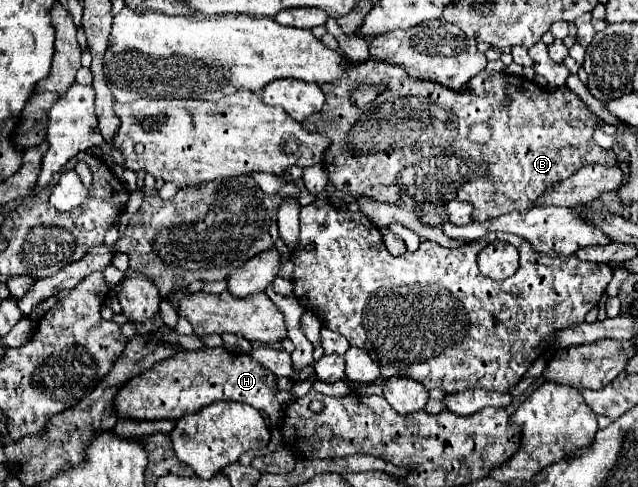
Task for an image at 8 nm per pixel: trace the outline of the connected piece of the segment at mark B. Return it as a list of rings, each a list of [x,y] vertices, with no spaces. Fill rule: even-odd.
[[[374,59],[364,63],[348,63],[346,73],[338,81],[322,85],[326,103],[318,113],[318,121],[338,121],[338,129],[348,131],[348,139],[334,139],[332,149],[328,149],[324,157],[330,185],[334,185],[338,191],[372,197],[376,201],[406,207],[412,211],[428,205],[442,207],[452,199],[470,201],[474,205],[474,221],[488,221],[514,209],[524,211],[532,207],[532,203],[548,187],[568,179],[584,165],[600,163],[612,167],[616,163],[614,151],[602,149],[594,143],[592,135],[598,129],[598,119],[572,91],[546,91],[530,79],[496,71],[480,71],[470,81],[470,87],[472,91],[452,93],[452,89],[438,83],[414,79],[396,65],[380,63]],[[376,83],[388,85],[390,89],[364,109],[352,107],[352,87]],[[506,97],[510,97],[508,105],[504,105]],[[474,123],[486,123],[492,127],[494,135],[486,145],[476,145],[466,139],[468,129]]]

